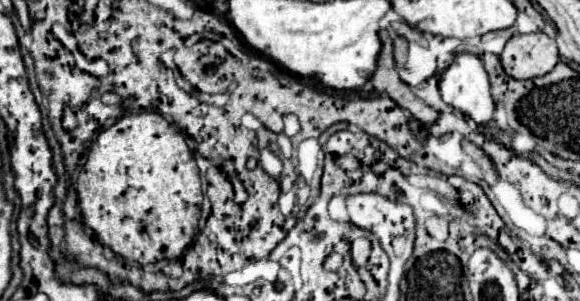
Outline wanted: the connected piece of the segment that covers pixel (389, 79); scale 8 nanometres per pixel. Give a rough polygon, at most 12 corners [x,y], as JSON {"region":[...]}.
{"region":[[381,29],[383,49],[373,73],[375,89],[387,93],[421,123],[439,113],[425,105],[399,77],[393,41]]}

